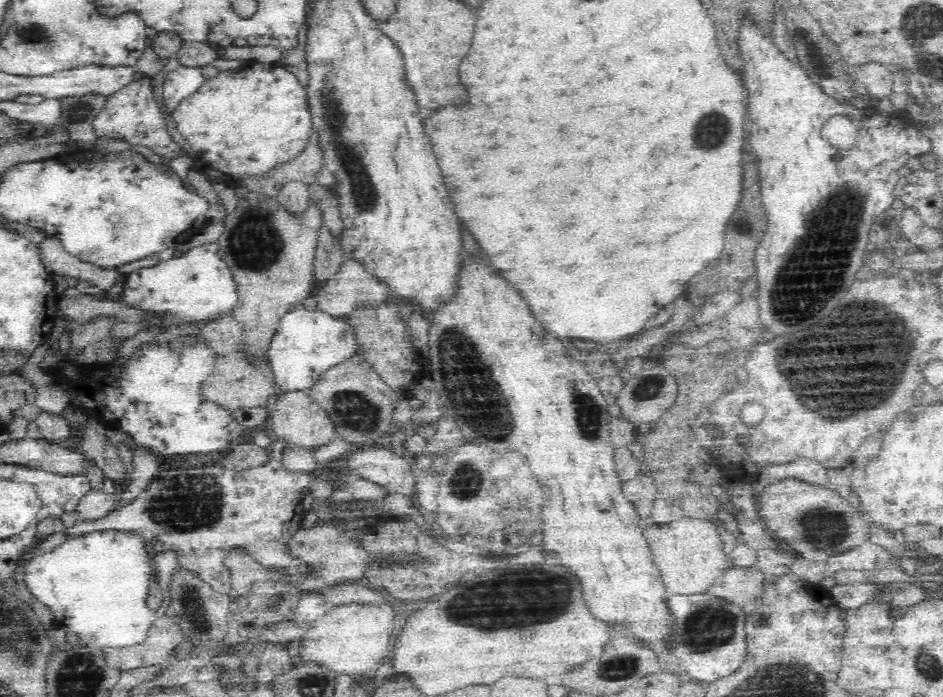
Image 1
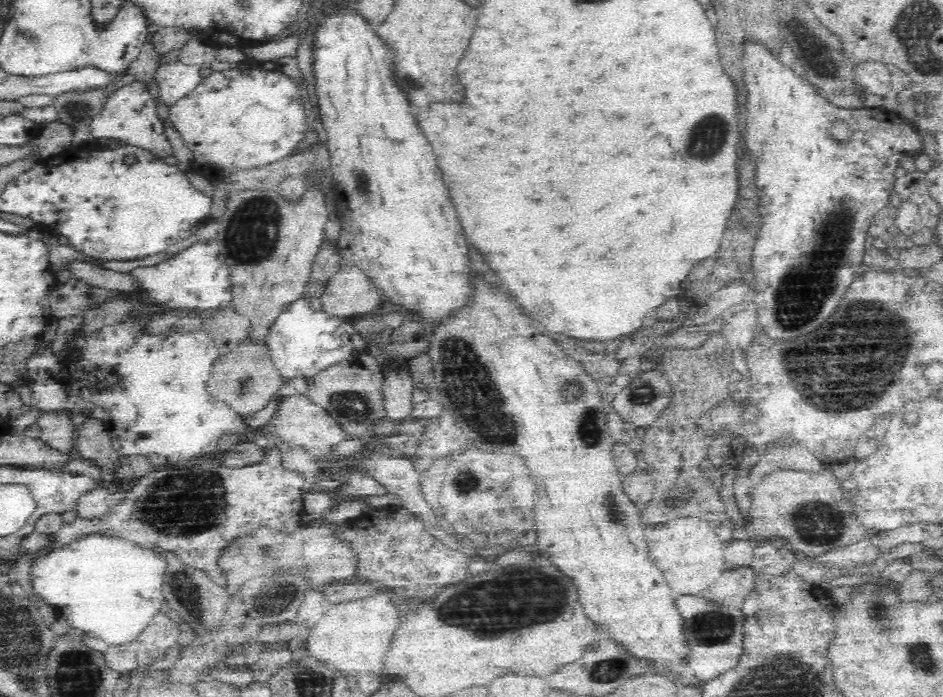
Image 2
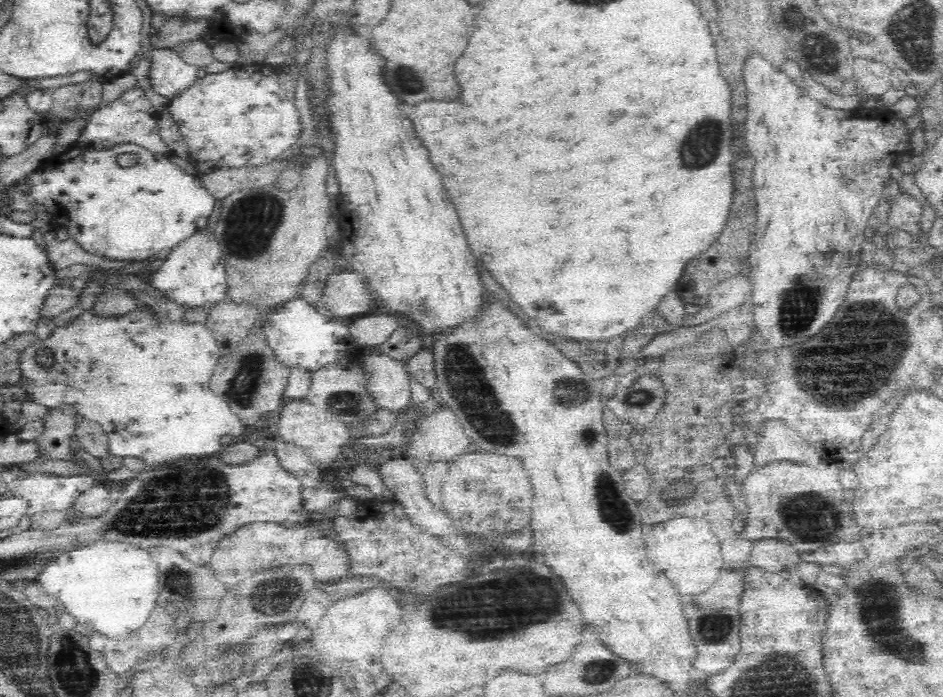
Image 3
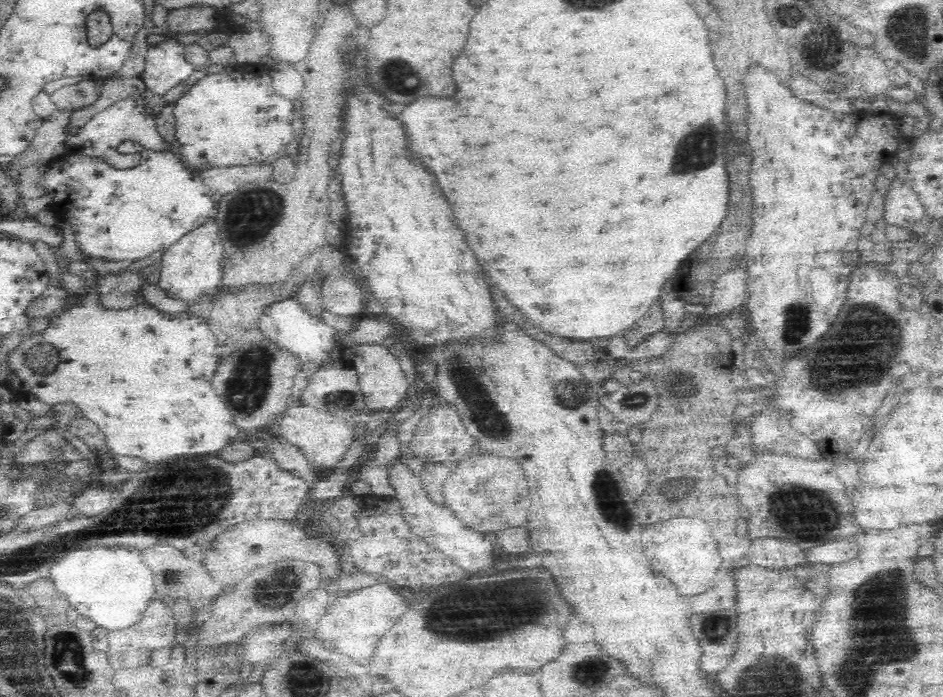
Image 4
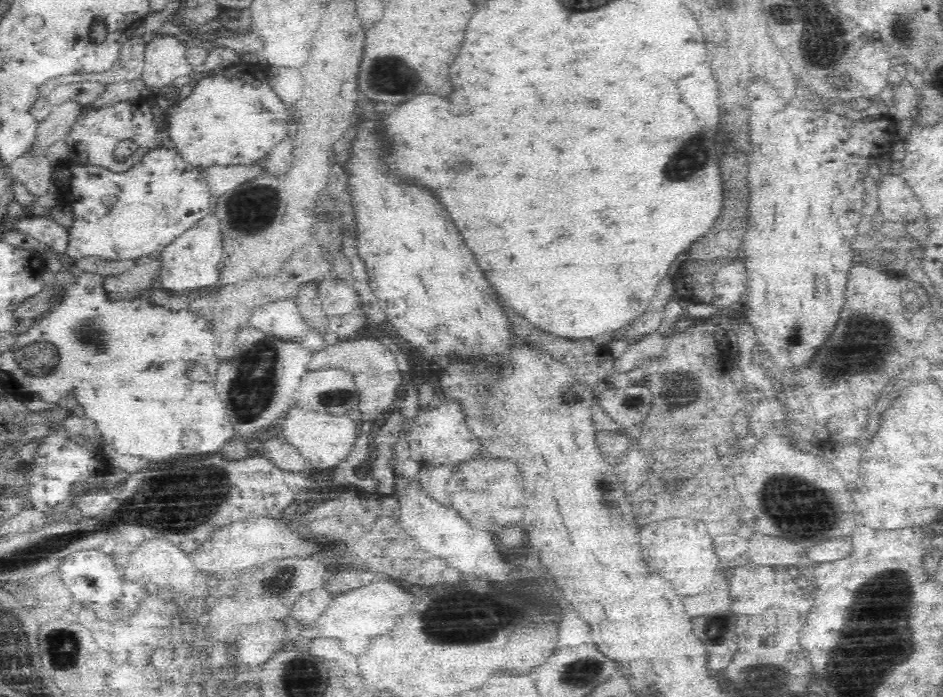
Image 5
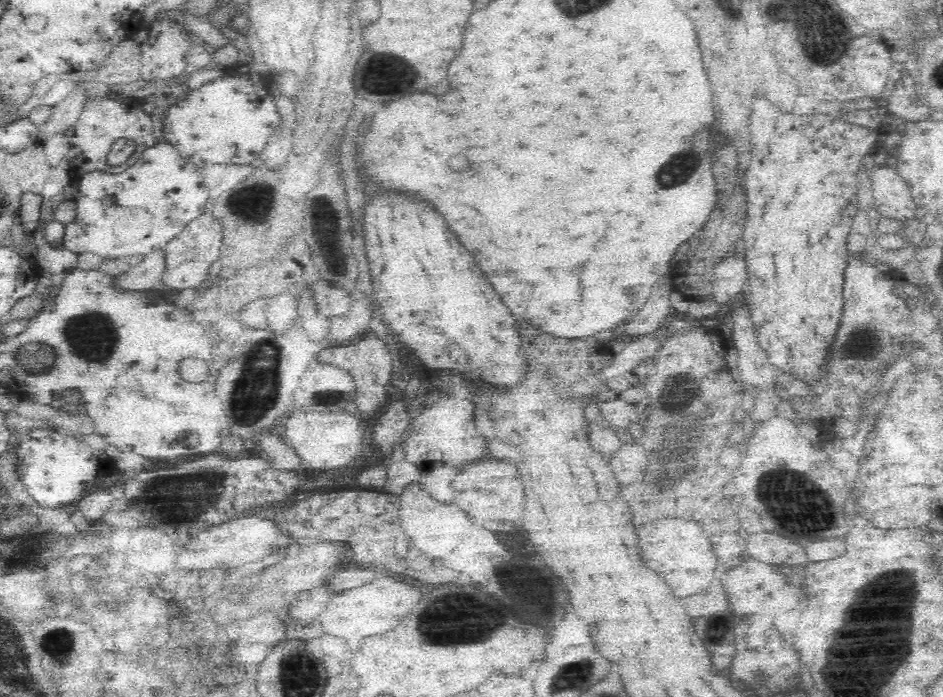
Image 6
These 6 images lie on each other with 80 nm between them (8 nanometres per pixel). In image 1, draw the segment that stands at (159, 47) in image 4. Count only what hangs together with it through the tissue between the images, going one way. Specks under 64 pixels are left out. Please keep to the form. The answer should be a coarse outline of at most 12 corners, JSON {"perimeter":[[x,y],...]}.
{"perimeter":[[179,65],[164,76],[169,112],[204,82],[202,67]]}

